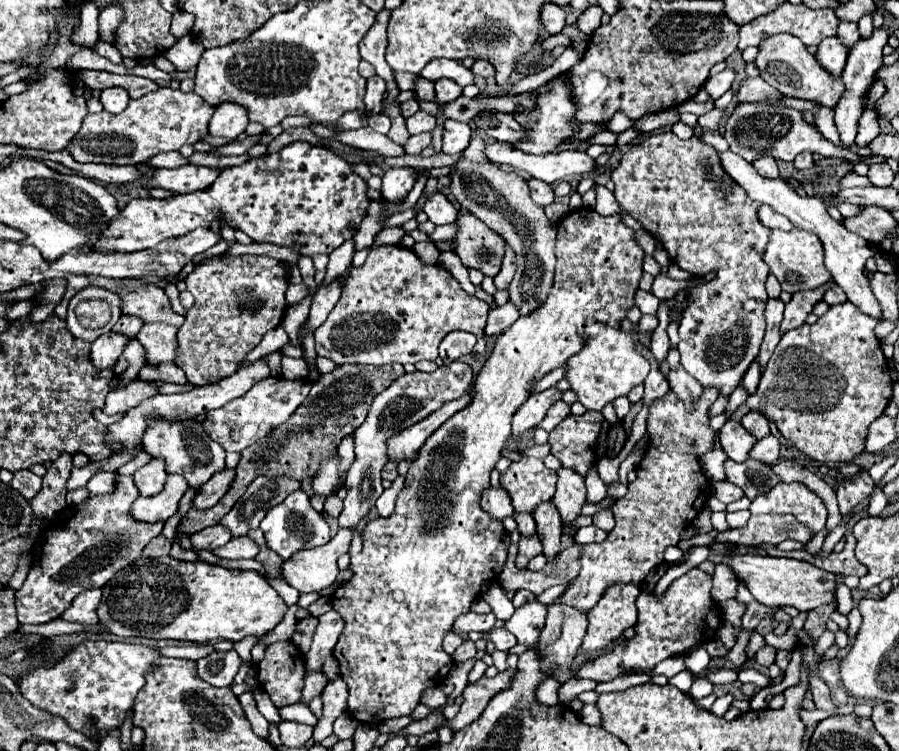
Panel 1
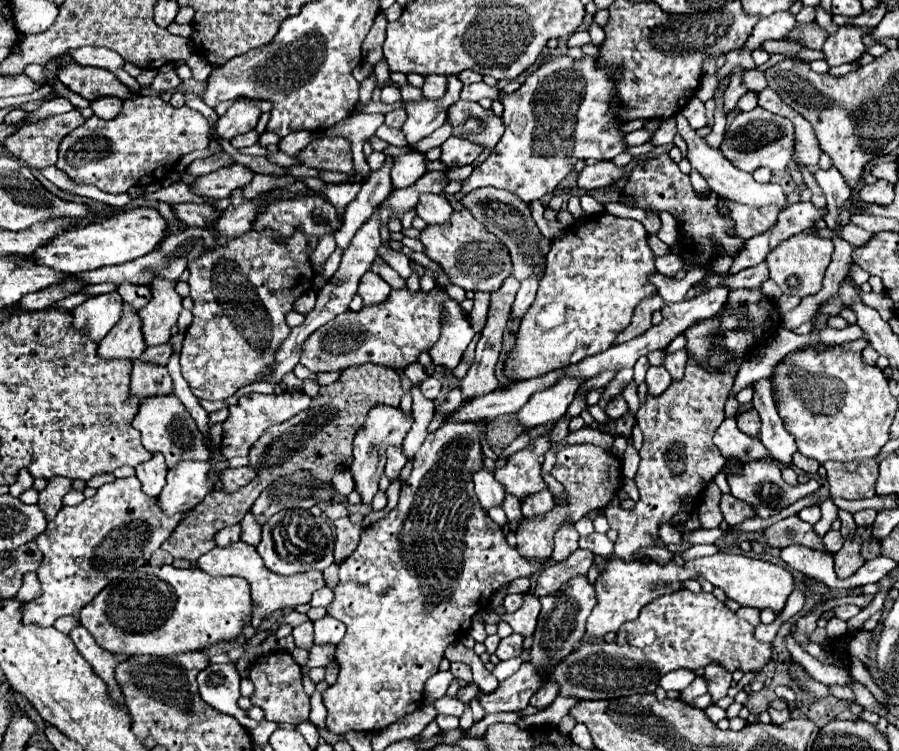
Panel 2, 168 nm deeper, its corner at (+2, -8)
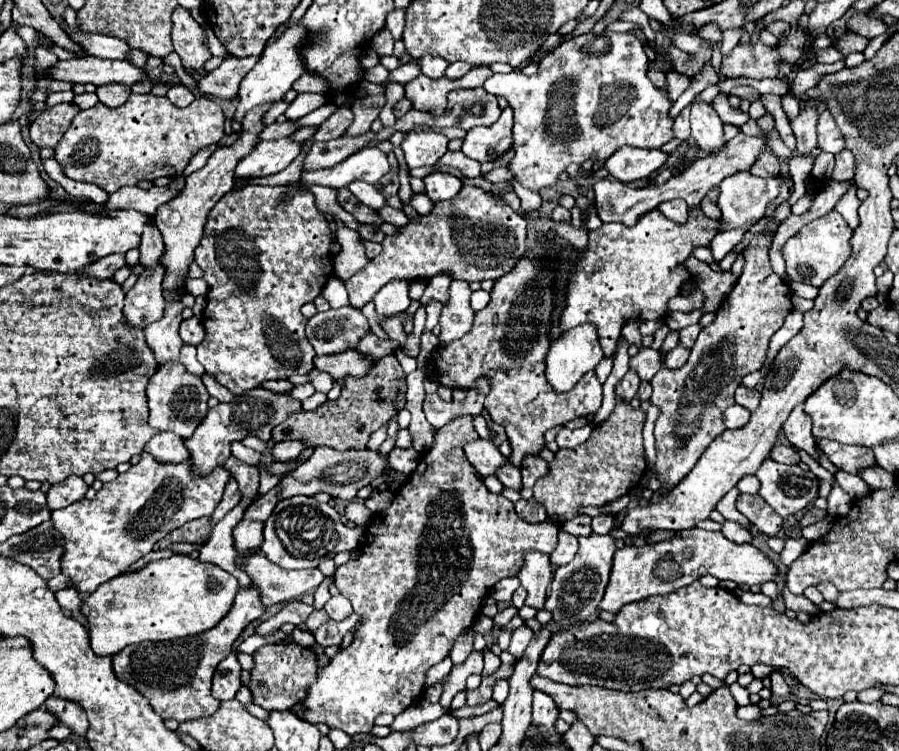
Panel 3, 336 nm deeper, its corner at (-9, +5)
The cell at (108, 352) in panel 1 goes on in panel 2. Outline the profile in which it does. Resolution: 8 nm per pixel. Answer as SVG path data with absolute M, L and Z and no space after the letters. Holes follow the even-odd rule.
M122 304L122 316L108 336L100 342L100 356L136 360L146 350L142 336L142 318L136 308Z

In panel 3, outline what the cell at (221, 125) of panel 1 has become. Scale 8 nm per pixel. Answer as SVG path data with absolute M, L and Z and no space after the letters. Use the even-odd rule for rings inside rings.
M295 23L273 45L265 47L265 51L263 51L261 59L257 61L257 65L241 81L241 87L239 87L239 105L237 105L237 111L235 111L235 121L237 123L243 123L243 115L247 115L247 111L251 111L253 107L271 105L271 103L283 99L283 95L291 89L293 81L303 75L305 67L303 67L301 55L299 55L303 39L305 39L305 31L303 31L301 23Z

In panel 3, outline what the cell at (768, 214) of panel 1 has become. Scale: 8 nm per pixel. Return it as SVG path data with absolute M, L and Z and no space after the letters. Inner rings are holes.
M733 173L723 179L719 209L721 209L721 231L737 229L759 221L765 217L771 199L779 195L779 187L783 185L783 177L753 177L751 173Z

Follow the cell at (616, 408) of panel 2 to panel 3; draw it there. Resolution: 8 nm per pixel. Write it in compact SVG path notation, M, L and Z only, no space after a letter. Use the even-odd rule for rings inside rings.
M629 371L629 373L627 373L627 375L617 383L615 395L617 395L621 401L627 401L627 403L629 403L629 401L635 397L635 393L637 393L639 383L641 383L641 379L637 377L637 373Z

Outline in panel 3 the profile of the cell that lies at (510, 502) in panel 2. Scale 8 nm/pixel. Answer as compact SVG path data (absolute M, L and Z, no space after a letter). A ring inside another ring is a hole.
M511 463L503 465L503 467L497 471L497 479L499 479L505 487L511 487L511 489L515 489L515 491L521 491L521 489L523 489L523 485L521 485L521 471L519 471L515 465L511 465Z

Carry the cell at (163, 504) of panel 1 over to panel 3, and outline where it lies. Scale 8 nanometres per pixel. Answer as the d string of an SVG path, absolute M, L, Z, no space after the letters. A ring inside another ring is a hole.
M251 389L243 395L237 395L233 403L219 403L217 407L209 409L203 423L195 429L191 439L185 441L185 447L189 449L189 455L191 455L189 457L191 473L209 475L215 467L223 467L231 453L231 443L237 439L255 435L263 441L269 441L271 429L299 409L301 409L301 403L297 403L297 399L291 399L287 395L275 395L275 393L271 395L271 391L265 391L265 389Z

